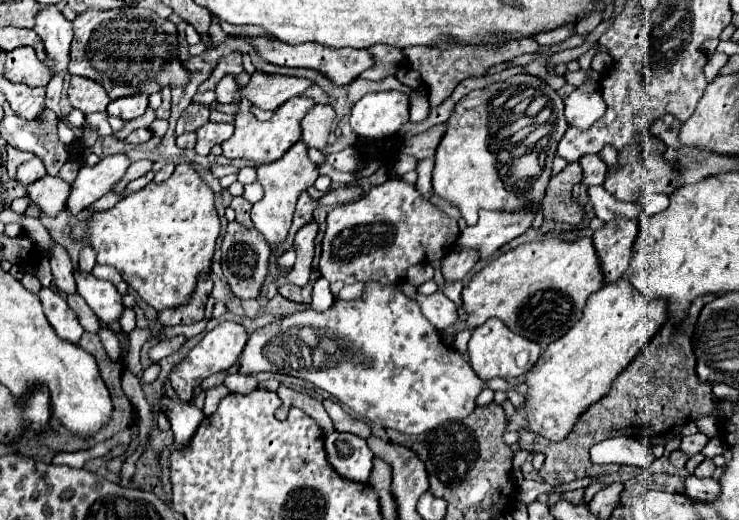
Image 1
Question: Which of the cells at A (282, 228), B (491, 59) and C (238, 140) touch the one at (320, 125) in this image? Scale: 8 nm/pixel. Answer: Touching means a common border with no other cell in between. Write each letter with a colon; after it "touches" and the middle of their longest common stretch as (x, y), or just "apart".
A: touches (306, 143)
B: apart
C: touches (303, 118)

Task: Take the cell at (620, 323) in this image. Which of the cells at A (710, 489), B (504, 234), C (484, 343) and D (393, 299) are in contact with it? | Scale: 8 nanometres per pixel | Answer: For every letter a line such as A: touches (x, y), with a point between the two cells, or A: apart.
A: apart
B: apart
C: touches (534, 364)
D: touches (526, 386)

